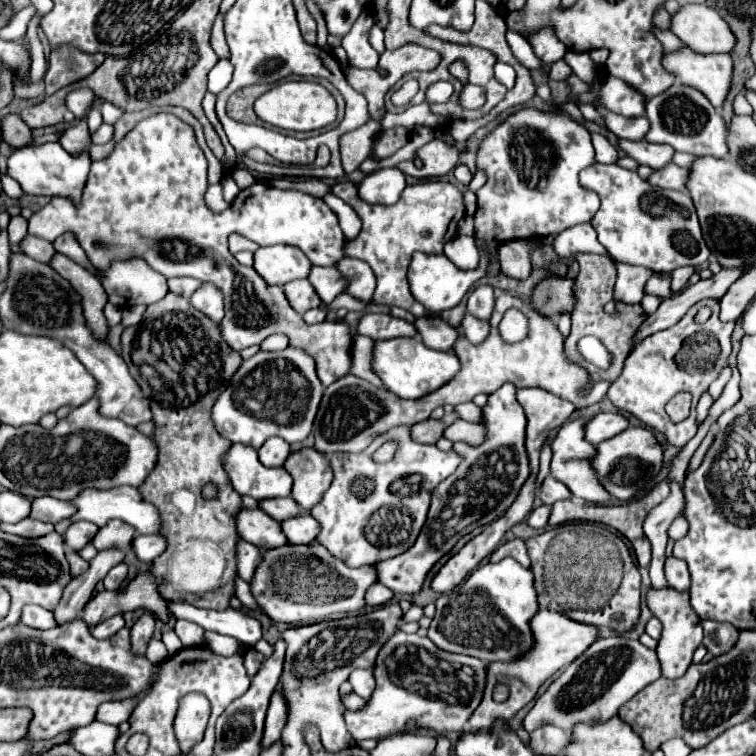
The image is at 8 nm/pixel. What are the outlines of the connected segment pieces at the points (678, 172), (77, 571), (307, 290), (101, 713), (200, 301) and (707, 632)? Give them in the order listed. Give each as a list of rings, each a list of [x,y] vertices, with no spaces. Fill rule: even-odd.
[[[670,162],[666,168],[654,170],[648,182],[652,186],[660,186],[668,190],[686,190],[686,178],[688,178],[688,168],[680,168]]]
[[[68,550],[68,552],[66,552],[66,558],[68,558],[68,562],[70,562],[72,576],[80,576],[82,572],[86,572],[86,568],[88,568],[88,562],[86,562],[86,560],[82,560],[82,558],[80,558],[76,552]]]
[[[294,280],[294,282],[288,282],[284,286],[284,292],[286,292],[286,298],[290,302],[290,306],[298,312],[298,314],[304,314],[312,308],[318,308],[320,304],[320,298],[318,294],[314,292],[314,288],[310,286],[308,280]]]
[[[126,700],[126,702],[106,702],[106,704],[100,704],[98,706],[98,712],[96,712],[96,720],[118,726],[124,720],[128,720],[128,716],[132,712],[132,706],[134,704],[130,700]]]
[[[204,284],[192,298],[190,302],[194,304],[194,308],[198,308],[200,312],[204,312],[206,316],[210,316],[210,320],[214,320],[214,324],[218,324],[224,316],[224,302],[222,302],[222,294],[218,288],[214,288],[212,284]]]
[[[702,620],[704,628],[704,640],[702,644],[710,654],[724,654],[730,648],[734,648],[738,640],[738,630],[732,624],[726,622],[714,622],[714,620]]]

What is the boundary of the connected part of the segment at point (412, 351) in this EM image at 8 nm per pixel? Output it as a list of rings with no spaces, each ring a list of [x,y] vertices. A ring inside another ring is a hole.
[[[416,338],[378,340],[372,346],[372,372],[398,398],[406,398],[406,400],[422,398],[444,386],[450,378],[456,376],[458,370],[460,370],[460,362],[454,352],[430,350],[422,344],[422,340]]]

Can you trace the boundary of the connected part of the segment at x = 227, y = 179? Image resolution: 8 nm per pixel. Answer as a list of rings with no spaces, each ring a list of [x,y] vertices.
[[[226,174],[222,180],[220,180],[220,184],[222,184],[222,192],[224,192],[224,200],[230,204],[234,198],[236,198],[236,194],[240,192],[240,188],[236,186],[236,182],[232,180],[232,176],[230,174]]]

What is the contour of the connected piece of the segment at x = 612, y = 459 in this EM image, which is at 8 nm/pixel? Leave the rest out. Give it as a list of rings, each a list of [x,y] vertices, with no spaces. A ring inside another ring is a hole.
[[[630,426],[614,438],[608,438],[602,444],[596,444],[594,470],[598,472],[600,484],[616,500],[630,500],[636,496],[650,480],[654,480],[662,470],[662,448],[656,442],[654,434],[644,426]]]

